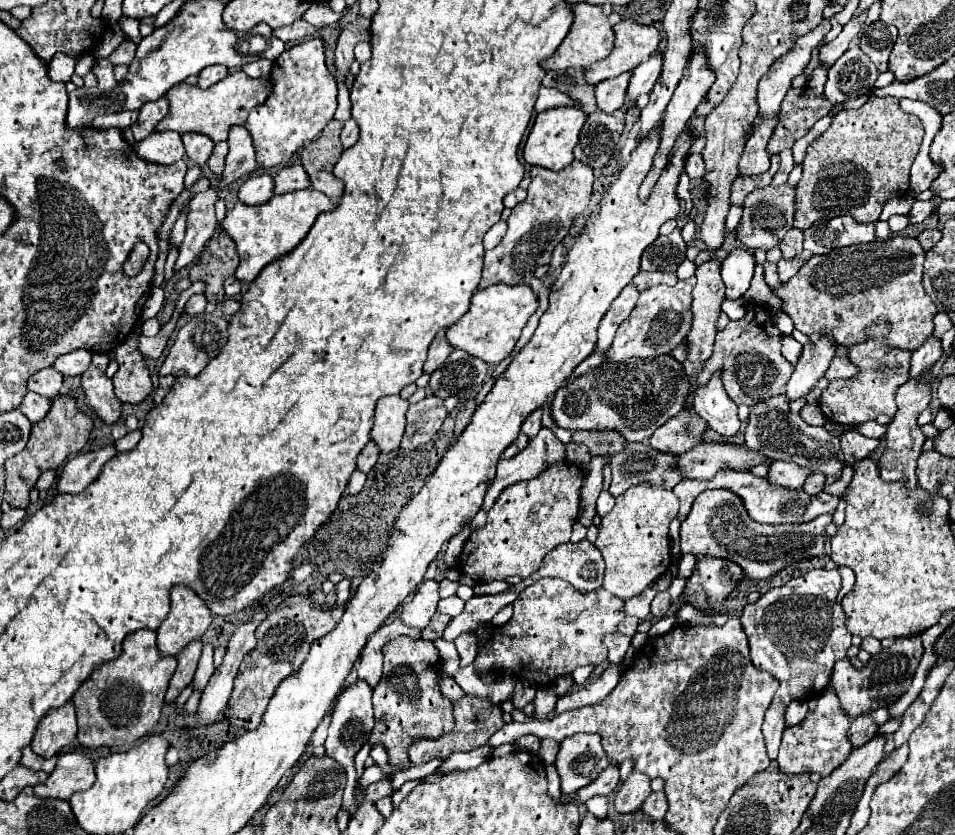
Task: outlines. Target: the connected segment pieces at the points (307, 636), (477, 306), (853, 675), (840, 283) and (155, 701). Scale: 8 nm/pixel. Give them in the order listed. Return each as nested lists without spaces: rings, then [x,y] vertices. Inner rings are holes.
[[[303,595],[291,597],[279,609],[269,613],[269,617],[257,627],[257,647],[243,659],[239,673],[235,677],[235,687],[229,699],[231,725],[243,729],[255,729],[267,709],[267,703],[279,683],[293,675],[305,661],[311,645],[325,633],[335,629],[335,619],[329,609],[319,607],[315,601]]]
[[[523,283],[491,285],[487,289],[477,291],[471,297],[471,309],[467,311],[467,315],[463,315],[463,319],[459,319],[459,323],[447,329],[447,339],[455,349],[463,349],[469,355],[483,359],[489,365],[501,363],[505,357],[513,353],[519,341],[521,329],[525,327],[529,317],[537,311],[537,307],[539,307],[537,295],[529,285],[523,285]]]
[[[920,635],[896,638],[889,649],[881,649],[881,641],[875,641],[873,637],[865,637],[861,649],[873,655],[863,669],[855,669],[850,659],[845,657],[835,663],[833,677],[831,677],[831,687],[839,695],[839,703],[849,717],[859,717],[879,707],[893,705],[909,689],[915,669],[918,668],[924,653]]]
[[[895,235],[885,241],[841,247],[827,255],[811,255],[811,259],[799,269],[799,273],[791,277],[787,283],[775,287],[773,293],[783,301],[781,309],[793,319],[795,329],[799,329],[805,335],[819,333],[825,327],[827,333],[833,333],[833,337],[839,339],[839,345],[851,347],[867,339],[865,327],[871,321],[879,317],[887,317],[891,323],[891,333],[887,335],[885,343],[915,351],[915,347],[921,347],[927,341],[927,337],[933,333],[933,315],[937,313],[935,303],[921,285],[923,261],[925,261],[925,251],[921,249],[917,239]]]
[[[139,629],[125,637],[121,655],[93,669],[87,681],[73,695],[77,709],[77,741],[85,747],[123,747],[147,735],[159,721],[169,679],[175,673],[177,659],[159,655],[157,631]]]

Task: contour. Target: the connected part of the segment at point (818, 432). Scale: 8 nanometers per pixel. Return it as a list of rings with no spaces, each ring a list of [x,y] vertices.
[[[775,395],[775,399],[765,399],[763,403],[755,403],[755,407],[749,409],[745,445],[753,451],[759,451],[767,459],[795,461],[797,465],[811,467],[813,471],[823,471],[825,475],[839,477],[843,469],[843,465],[837,461],[839,439],[831,437],[823,427],[813,427],[805,423],[799,415],[793,415],[787,395]]]

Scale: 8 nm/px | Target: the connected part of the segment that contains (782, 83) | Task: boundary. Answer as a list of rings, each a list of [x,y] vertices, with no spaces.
[[[823,19],[815,29],[799,37],[795,45],[779,61],[771,65],[771,69],[761,78],[757,89],[759,115],[769,119],[779,113],[781,101],[787,95],[791,81],[805,71],[805,67],[811,61],[811,51],[821,45],[829,29],[831,29],[831,21]]]

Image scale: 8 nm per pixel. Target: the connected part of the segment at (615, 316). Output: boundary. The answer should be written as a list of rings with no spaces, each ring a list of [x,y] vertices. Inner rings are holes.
[[[631,283],[619,293],[619,297],[613,301],[613,305],[609,307],[609,311],[605,313],[605,317],[603,317],[601,325],[599,325],[597,351],[605,351],[605,349],[611,347],[615,331],[629,317],[629,313],[635,309],[637,299],[639,299],[639,291]]]

